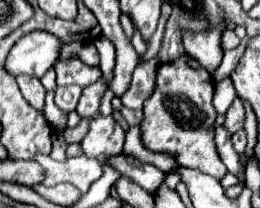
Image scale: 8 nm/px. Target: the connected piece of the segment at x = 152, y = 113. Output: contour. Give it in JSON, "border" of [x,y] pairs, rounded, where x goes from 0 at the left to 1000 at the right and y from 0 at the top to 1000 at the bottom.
{"border":[[[712,264],[665,303],[627,303],[604,332],[604,418],[596,447],[550,505],[550,591],[542,591],[542,668],[550,697],[604,736],[665,745],[681,793],[765,813],[827,861],[858,861],[865,793],[842,764],[819,620],[835,534],[819,514],[819,370],[796,332],[781,332],[750,284]]]}

